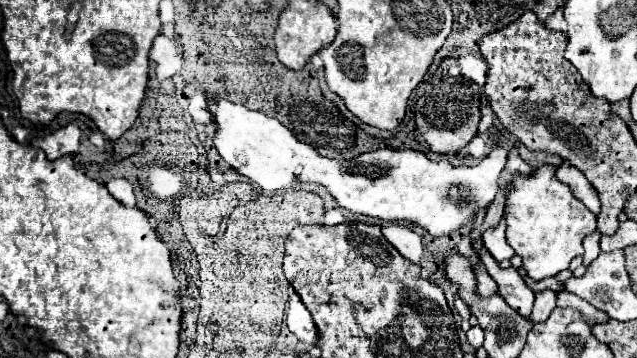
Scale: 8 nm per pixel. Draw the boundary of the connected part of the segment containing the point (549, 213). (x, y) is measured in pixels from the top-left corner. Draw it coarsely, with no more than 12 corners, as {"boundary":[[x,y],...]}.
{"boundary":[[554,172],[516,174],[508,244],[532,280],[584,252],[596,216]]}

